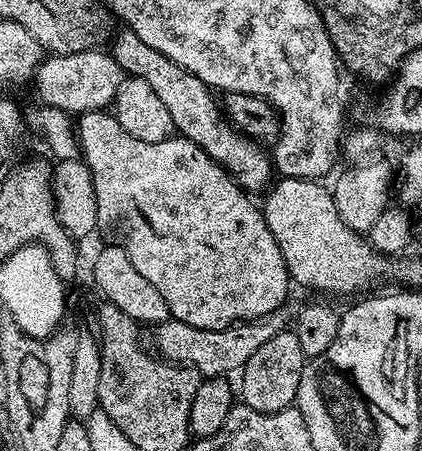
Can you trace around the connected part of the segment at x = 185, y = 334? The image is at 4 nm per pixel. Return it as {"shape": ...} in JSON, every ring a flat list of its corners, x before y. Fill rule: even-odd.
{"shape":[[281,307,270,311,270,315,257,317,255,321,242,321,235,325,228,325,225,329,203,329,190,327,190,323,182,323,175,319,164,319,156,329,155,352,165,361,174,361,177,365,191,365,200,372,201,378,223,377,243,370,250,355,262,347,274,335,285,332,290,325,290,313],[236,369,236,370,235,370]]}

